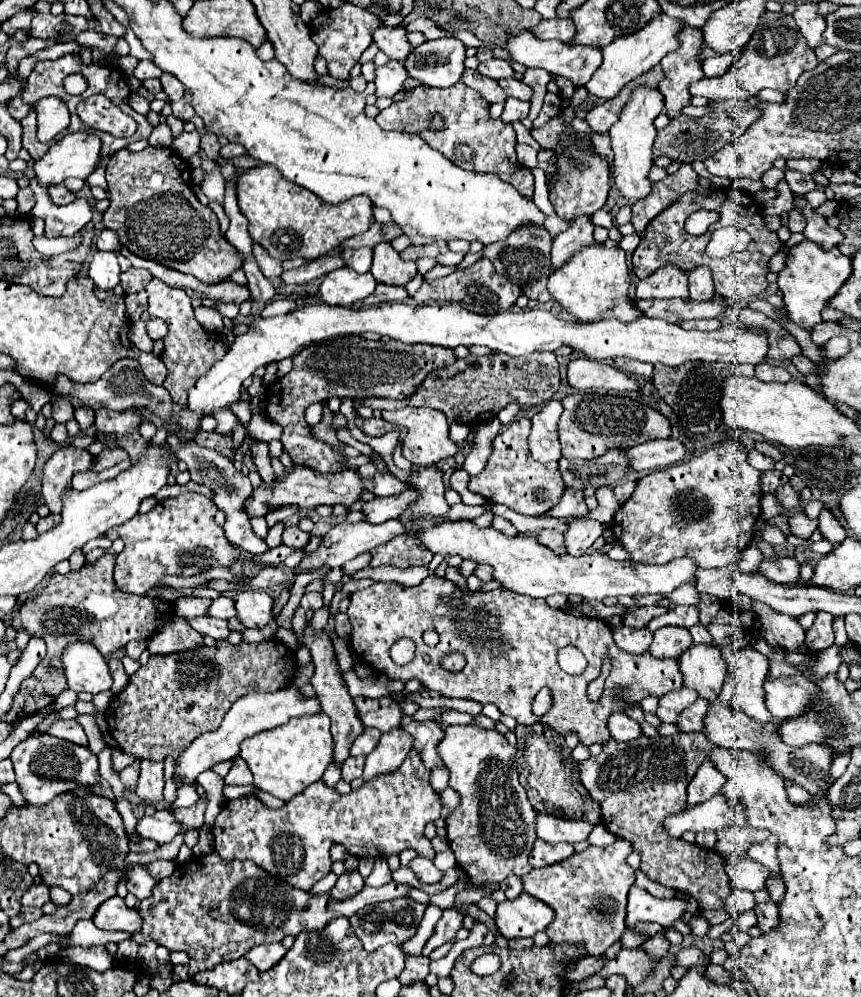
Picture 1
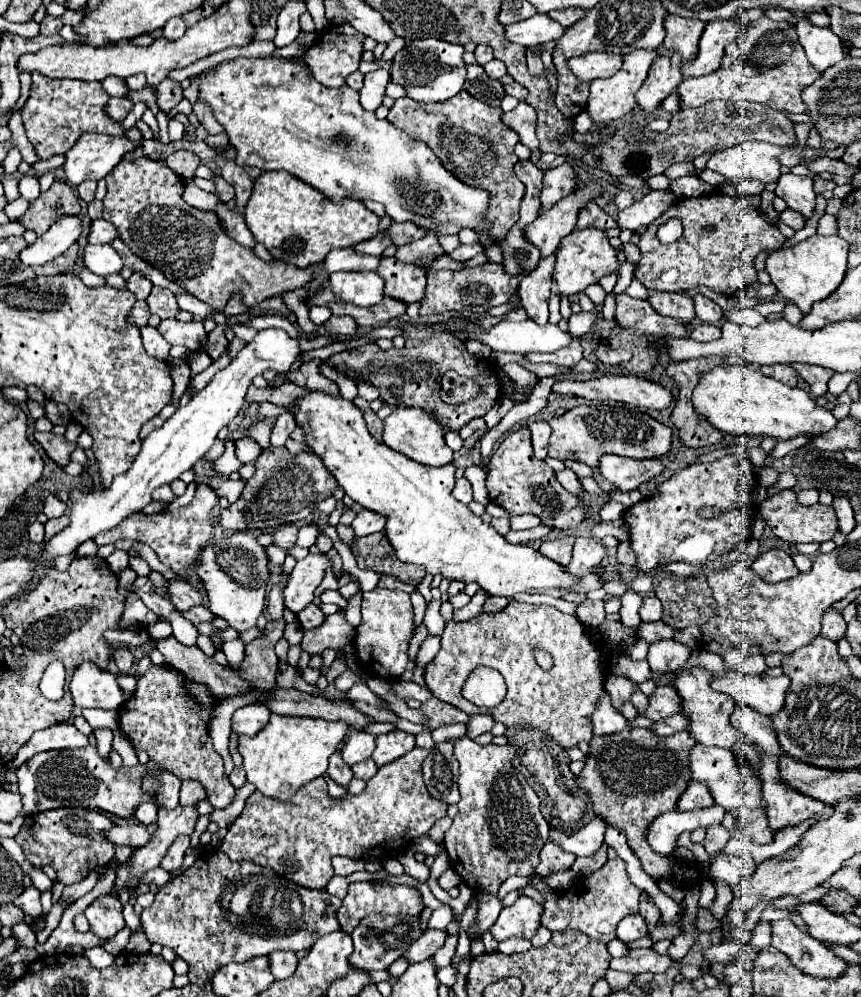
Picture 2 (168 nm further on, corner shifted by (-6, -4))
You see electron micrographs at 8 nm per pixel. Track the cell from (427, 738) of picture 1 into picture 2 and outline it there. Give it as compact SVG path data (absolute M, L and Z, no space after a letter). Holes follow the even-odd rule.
M452 742L436 744L436 748L426 756L422 772L424 772L424 784L434 798L446 804L456 804L460 800L458 796L460 772L458 772L458 760L454 758Z

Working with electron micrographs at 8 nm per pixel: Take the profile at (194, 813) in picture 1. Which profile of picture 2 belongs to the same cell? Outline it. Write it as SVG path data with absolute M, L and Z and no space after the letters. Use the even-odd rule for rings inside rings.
M178 838L178 842L174 842L174 844L170 846L170 850L166 852L166 856L162 858L160 866L162 866L164 870L168 870L168 872L170 872L170 870L180 868L188 846L190 846L190 838Z

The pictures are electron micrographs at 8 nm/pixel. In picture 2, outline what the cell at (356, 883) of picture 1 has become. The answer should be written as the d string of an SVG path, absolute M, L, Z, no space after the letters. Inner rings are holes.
M352 882L350 888L348 888L346 898L342 900L342 906L340 906L336 918L338 918L340 926L342 926L342 930L350 934L358 926L358 922L364 916L372 914L372 912L384 914L384 916L388 916L388 914L406 914L406 916L418 918L422 910L424 910L422 896L412 886L406 886L406 884L388 884L388 882L374 882L374 884L372 882Z

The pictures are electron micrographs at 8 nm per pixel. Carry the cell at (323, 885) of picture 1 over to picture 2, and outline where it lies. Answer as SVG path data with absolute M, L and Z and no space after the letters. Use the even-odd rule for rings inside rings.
M334 876L334 878L328 882L326 890L328 890L332 896L336 896L336 898L342 900L342 898L346 896L346 892L348 892L348 880L342 878L342 876Z

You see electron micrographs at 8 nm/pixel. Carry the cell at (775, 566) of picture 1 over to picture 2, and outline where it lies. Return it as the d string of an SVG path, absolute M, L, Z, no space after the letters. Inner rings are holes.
M772 550L762 552L754 560L752 570L766 582L782 582L798 574L798 568L794 566L792 558L786 552L772 552Z

